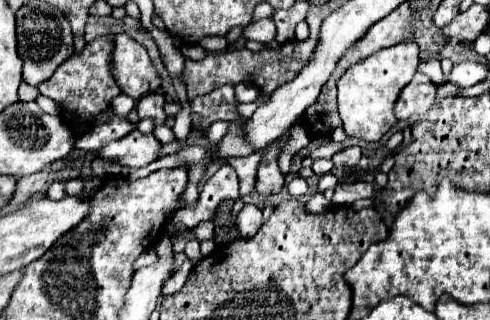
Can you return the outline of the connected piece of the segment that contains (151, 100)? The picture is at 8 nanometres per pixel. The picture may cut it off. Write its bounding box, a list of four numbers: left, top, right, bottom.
[134,94,167,126]

